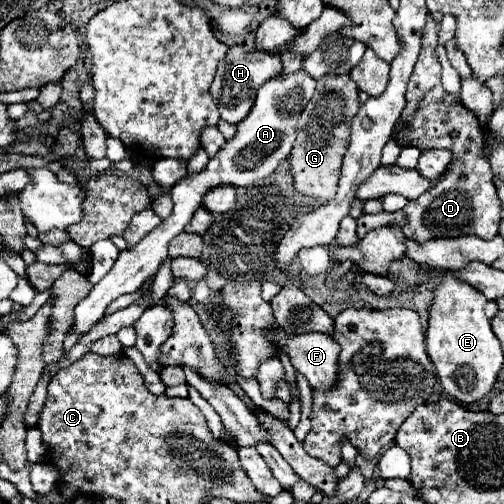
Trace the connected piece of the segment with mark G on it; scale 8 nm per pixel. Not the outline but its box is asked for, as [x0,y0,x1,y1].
[290,74,360,204]

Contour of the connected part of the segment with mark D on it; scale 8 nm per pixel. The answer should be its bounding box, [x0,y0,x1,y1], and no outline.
[356,84,500,242]

